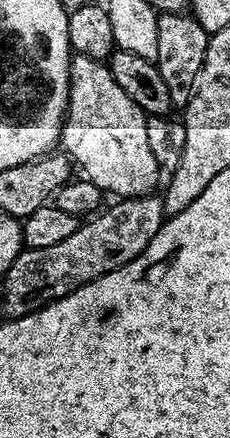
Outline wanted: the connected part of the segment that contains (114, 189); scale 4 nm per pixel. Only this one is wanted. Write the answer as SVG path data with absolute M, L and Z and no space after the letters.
M73 56L72 66L68 72L68 109L64 112L64 130L60 132L60 145L63 152L74 162L90 183L94 183L105 194L113 193L113 198L146 197L153 192L156 180L162 177L158 163L154 163L154 154L150 152L150 143L146 140L146 123L148 117L114 83L114 75L103 61L95 61L89 57Z

